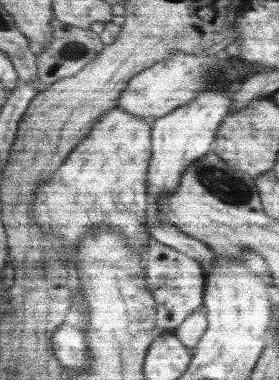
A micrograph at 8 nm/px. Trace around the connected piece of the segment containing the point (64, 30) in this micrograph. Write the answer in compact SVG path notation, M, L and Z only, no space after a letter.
M56 18L50 21L50 25L55 33L53 43L46 49L35 51L38 60L40 60L40 63L38 63L38 78L48 85L57 83L59 79L64 77L76 75L87 63L96 58L105 46L99 35L90 29L66 25Z

